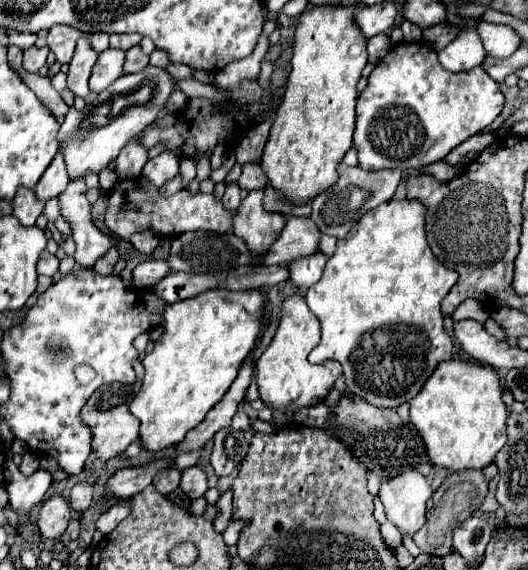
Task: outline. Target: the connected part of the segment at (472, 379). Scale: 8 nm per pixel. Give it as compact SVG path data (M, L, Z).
M450 359L438 365L426 385L420 389L420 393L410 401L410 421L422 435L428 457L434 463L434 467L446 467L448 471L462 471L462 469L482 469L490 465L496 457L496 453L506 445L508 433L506 433L506 405L502 401L502 385L500 377L494 367L490 365L476 365L470 359Z

